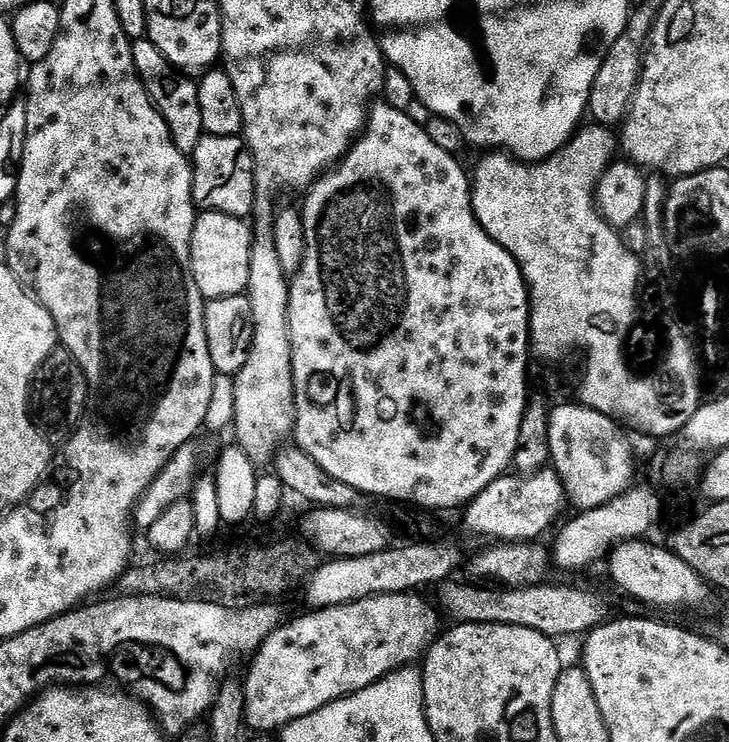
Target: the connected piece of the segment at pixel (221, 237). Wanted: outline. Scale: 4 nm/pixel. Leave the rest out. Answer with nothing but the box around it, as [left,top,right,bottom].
[192,210,254,301]

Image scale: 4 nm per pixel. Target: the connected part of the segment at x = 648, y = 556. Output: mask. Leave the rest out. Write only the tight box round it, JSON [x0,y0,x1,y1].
[606,540,711,608]

